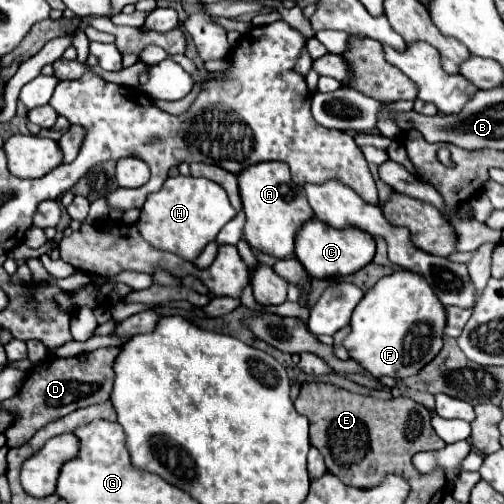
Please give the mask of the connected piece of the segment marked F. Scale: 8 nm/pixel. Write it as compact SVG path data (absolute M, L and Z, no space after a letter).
M401 270L381 278L357 304L351 316L351 332L343 340L349 358L355 360L373 378L409 378L429 364L443 342L445 308L425 282L415 272Z

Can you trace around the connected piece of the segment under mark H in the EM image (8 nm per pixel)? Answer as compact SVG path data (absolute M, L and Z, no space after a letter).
M175 176L167 178L163 188L155 194L149 194L141 216L137 220L137 230L141 236L155 248L173 252L183 260L195 260L201 250L215 240L219 230L233 220L237 210L231 206L225 190L207 180L207 178L193 178L193 176Z

